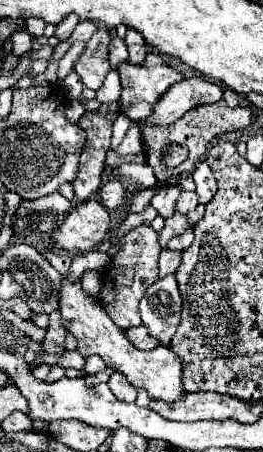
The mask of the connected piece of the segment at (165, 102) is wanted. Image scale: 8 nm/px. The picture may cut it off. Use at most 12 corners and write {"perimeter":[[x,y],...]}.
{"perimeter":[[186,78],[156,104],[152,124],[172,124],[200,104],[222,98],[222,86]]}

